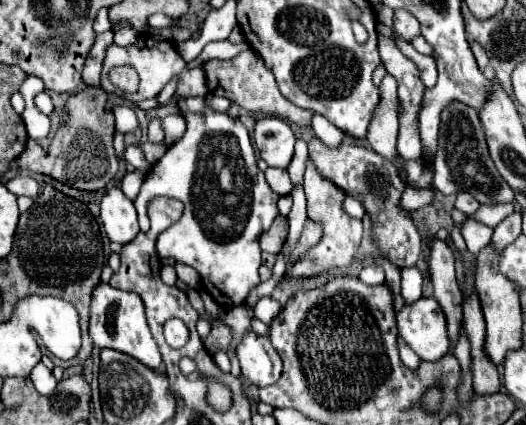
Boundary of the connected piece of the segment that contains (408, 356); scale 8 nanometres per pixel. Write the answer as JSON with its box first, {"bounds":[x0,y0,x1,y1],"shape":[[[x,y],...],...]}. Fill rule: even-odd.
{"bounds":[398,340,421,371],"shape":[[[402,340],[398,341],[399,355],[402,363],[412,371],[416,370],[421,362],[421,359],[410,349],[410,347]]]}

